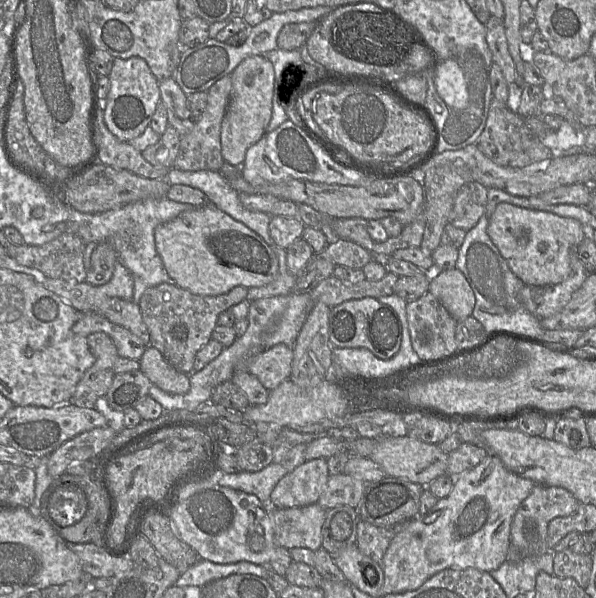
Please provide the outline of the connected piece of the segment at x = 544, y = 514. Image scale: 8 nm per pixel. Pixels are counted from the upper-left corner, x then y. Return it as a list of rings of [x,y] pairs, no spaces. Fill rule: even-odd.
[[[535,485],[527,498],[523,500],[517,509],[510,529],[511,544],[523,553],[544,554],[546,537],[551,520],[557,517],[567,517],[573,514],[579,507],[580,502],[574,495],[562,487]]]

